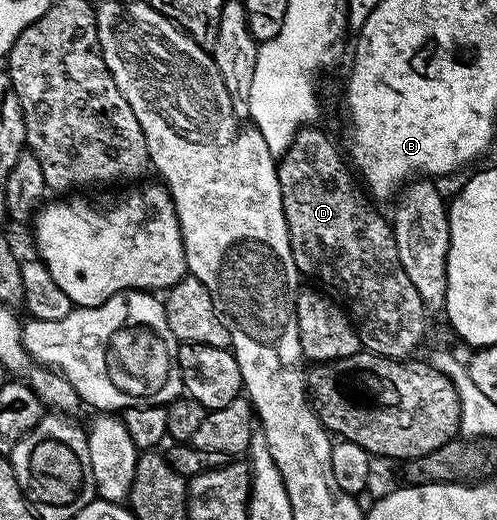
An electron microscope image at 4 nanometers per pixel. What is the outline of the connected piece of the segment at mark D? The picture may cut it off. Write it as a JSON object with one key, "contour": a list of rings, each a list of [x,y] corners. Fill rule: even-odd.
{"contour":[[[307,126],[295,134],[290,148],[281,154],[277,165],[284,218],[290,231],[292,258],[299,273],[303,277],[315,276],[327,284],[325,287],[344,305],[365,351],[386,356],[390,360],[405,361],[413,357],[410,355],[417,350],[418,343],[426,332],[426,303],[420,298],[420,294],[416,294],[412,278],[404,274],[404,266],[400,266],[400,254],[396,250],[391,221],[387,217],[385,220],[373,208],[375,205],[356,183],[343,153],[342,156],[338,153],[337,146],[318,126]]]}

